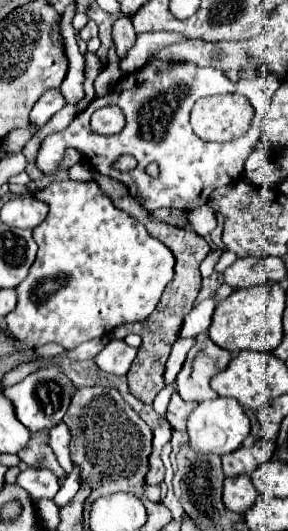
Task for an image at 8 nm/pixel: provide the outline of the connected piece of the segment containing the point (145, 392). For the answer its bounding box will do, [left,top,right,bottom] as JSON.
[95,175,209,403]

